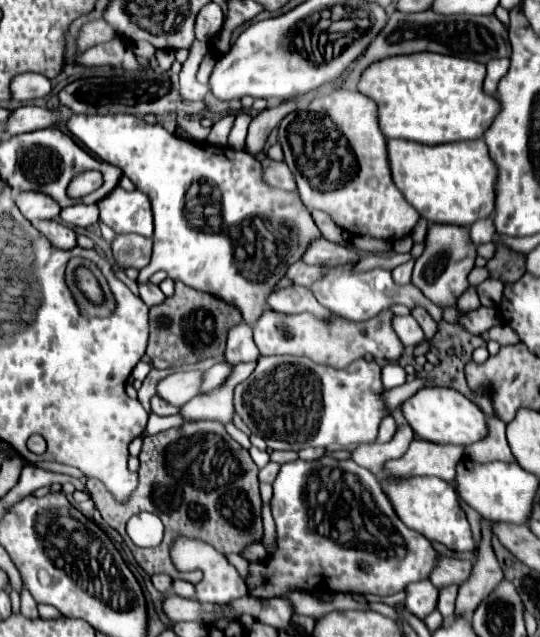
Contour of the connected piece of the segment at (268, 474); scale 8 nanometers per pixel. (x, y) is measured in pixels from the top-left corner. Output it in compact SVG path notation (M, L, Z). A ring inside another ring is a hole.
M270 462L268 466L264 466L264 468L260 470L260 482L268 482L268 484L272 484L274 478L276 478L276 474L278 474L278 470L280 470L280 464Z

